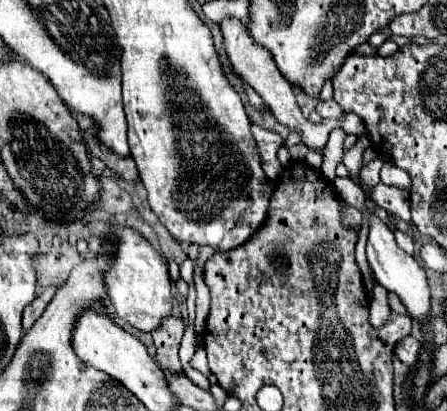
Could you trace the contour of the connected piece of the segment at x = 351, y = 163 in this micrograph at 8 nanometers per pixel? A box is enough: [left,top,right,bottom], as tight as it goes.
[343,135,369,187]

